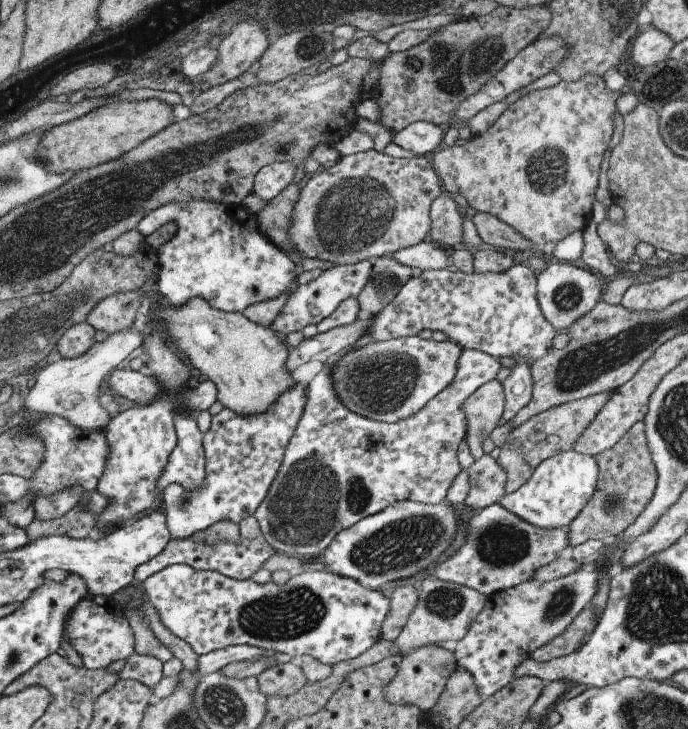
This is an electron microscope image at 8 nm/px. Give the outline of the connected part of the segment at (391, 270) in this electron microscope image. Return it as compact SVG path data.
M391 255L377 257L373 264L368 284L357 298L360 320L370 320L372 316L376 316L412 278L412 267L400 264Z

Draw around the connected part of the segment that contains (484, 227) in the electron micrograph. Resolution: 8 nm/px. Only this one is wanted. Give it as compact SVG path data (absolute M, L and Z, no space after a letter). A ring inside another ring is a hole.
M471 213L476 230L483 242L500 246L510 251L526 251L534 248L532 242L528 242L522 234L518 234L512 226L508 226L499 218L488 213Z

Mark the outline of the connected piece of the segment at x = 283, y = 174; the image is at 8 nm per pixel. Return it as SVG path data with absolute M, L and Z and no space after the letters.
M273 162L261 168L255 176L252 193L259 198L270 200L278 196L296 176L294 162Z

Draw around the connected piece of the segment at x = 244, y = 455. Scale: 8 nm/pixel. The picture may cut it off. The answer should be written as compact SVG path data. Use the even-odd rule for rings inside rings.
M303 380L286 390L264 414L240 416L224 407L212 417L211 426L203 434L205 450L204 482L196 490L186 490L172 483L161 493L166 514L166 526L171 538L186 538L200 530L210 528L220 520L240 524L267 498L272 481L276 478L286 446L294 436L294 430L304 414L308 382Z

